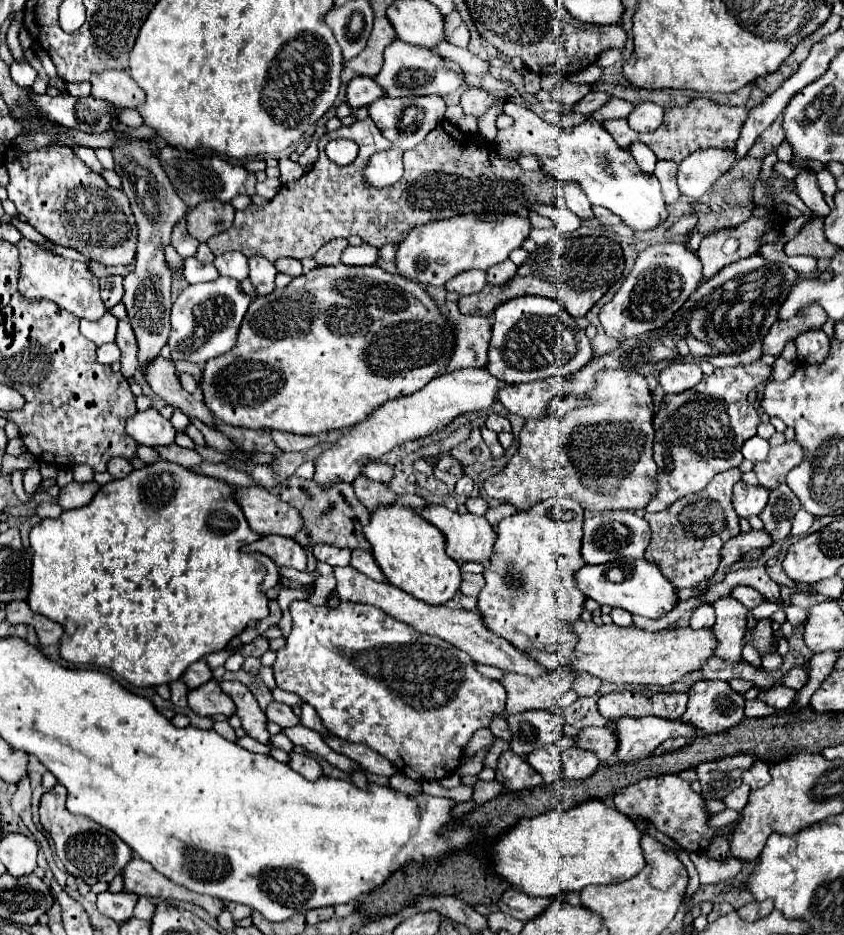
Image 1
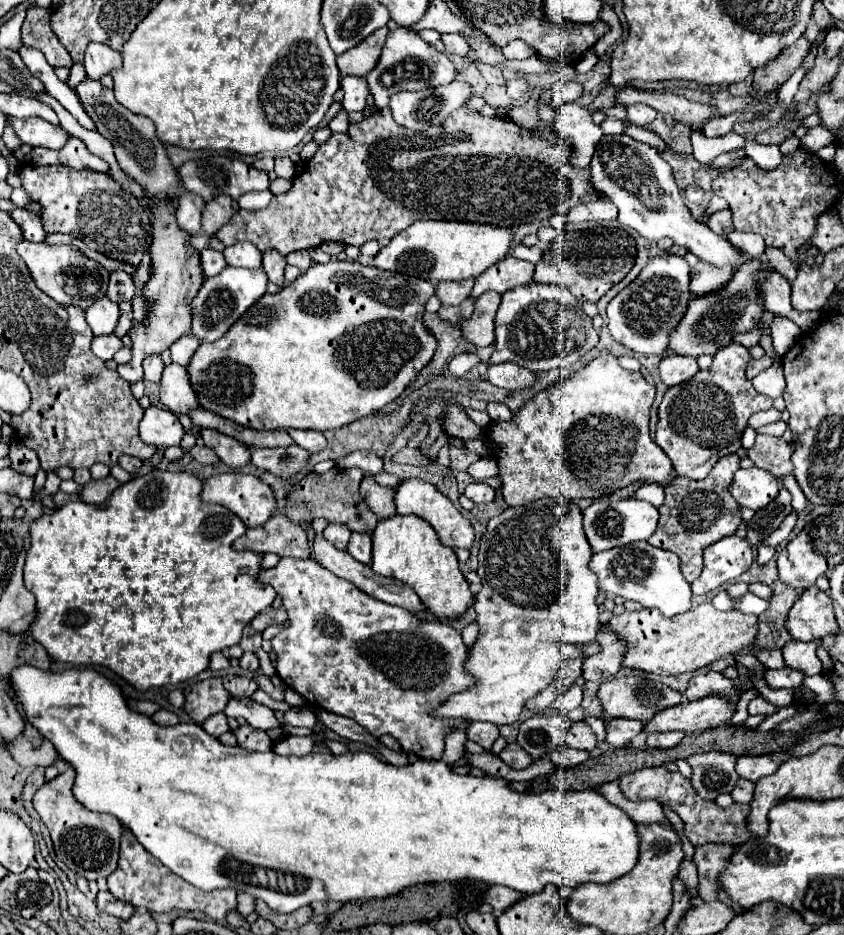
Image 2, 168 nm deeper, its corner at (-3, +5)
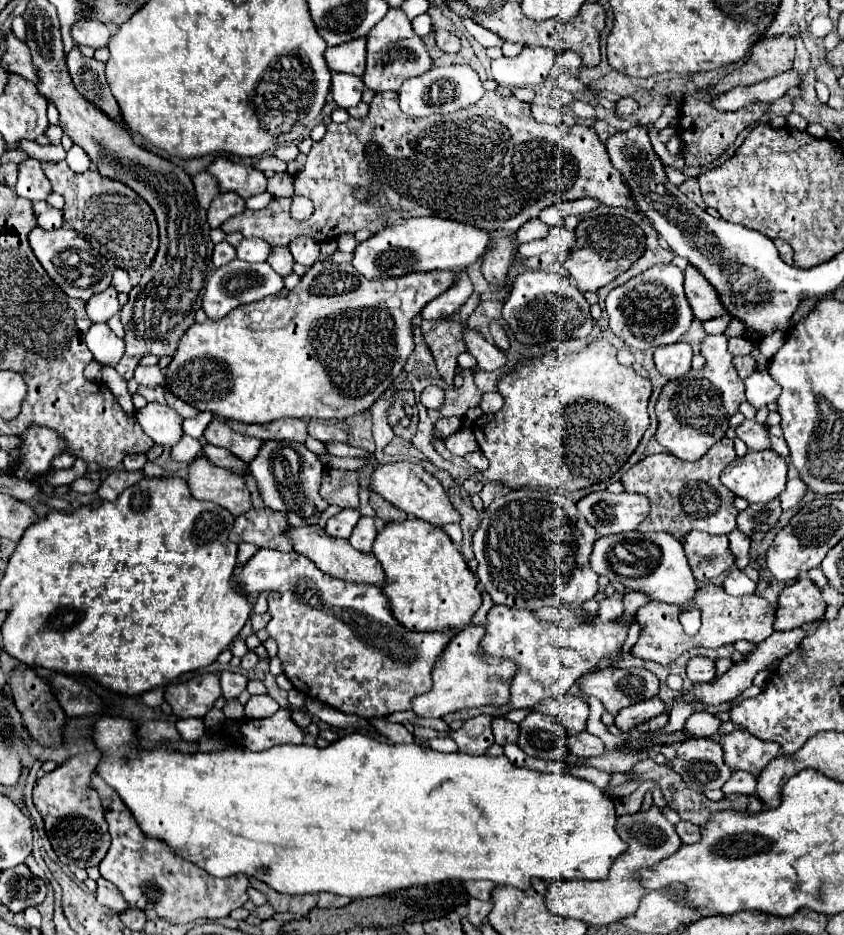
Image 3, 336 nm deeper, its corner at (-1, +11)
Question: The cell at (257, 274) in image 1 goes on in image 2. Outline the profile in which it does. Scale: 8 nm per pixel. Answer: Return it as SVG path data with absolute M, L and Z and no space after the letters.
M266 250L262 254L262 258L264 258L264 272L268 274L268 280L278 284L278 286L282 286L286 258L280 252L276 252L276 250Z

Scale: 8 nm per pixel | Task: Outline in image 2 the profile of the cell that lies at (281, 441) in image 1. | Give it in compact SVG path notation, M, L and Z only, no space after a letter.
M288 430L288 434L292 436L294 444L298 444L308 452L318 452L326 446L326 438L318 430Z

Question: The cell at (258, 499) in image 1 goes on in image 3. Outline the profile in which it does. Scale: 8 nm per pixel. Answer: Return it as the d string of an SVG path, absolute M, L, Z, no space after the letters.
M198 456L194 462L190 462L186 482L190 494L196 500L214 502L230 510L234 516L244 514L252 508L244 478L238 478L238 474L230 474L228 470L214 466L206 456Z

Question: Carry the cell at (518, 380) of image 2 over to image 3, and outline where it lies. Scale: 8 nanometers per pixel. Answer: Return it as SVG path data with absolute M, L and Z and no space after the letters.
M468 328L462 340L464 340L468 352L478 360L478 366L482 370L498 370L504 366L504 362L506 362L504 354L494 344L484 340L484 336L480 332Z

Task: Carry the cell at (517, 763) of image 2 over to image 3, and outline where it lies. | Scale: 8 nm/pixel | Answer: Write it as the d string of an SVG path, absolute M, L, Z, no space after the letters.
M494 718L492 720L492 732L494 732L494 738L500 746L504 744L510 744L510 742L516 742L518 738L518 724L506 720L506 718Z

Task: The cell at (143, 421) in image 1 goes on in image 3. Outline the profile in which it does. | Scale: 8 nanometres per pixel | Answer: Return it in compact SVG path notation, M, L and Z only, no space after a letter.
M158 402L146 404L138 410L136 420L156 444L174 446L182 438L182 418L170 406Z

